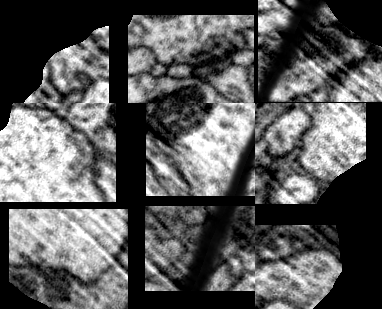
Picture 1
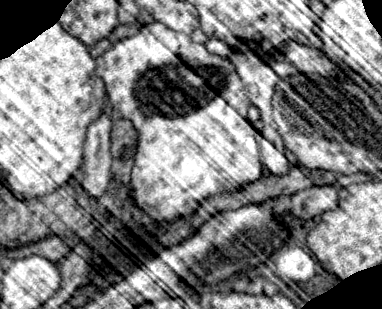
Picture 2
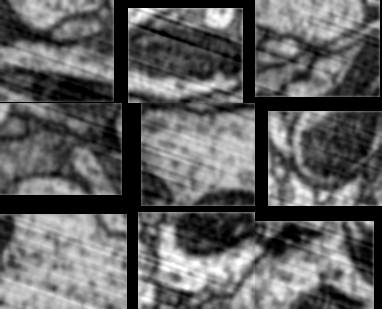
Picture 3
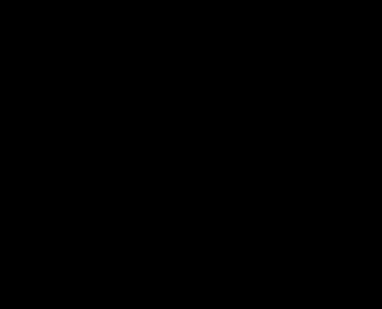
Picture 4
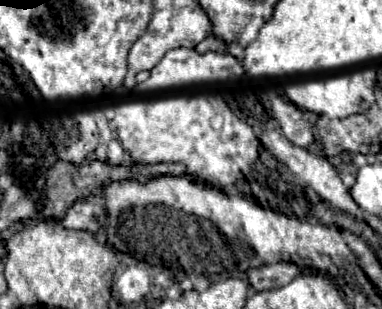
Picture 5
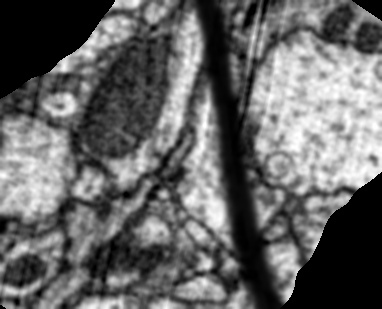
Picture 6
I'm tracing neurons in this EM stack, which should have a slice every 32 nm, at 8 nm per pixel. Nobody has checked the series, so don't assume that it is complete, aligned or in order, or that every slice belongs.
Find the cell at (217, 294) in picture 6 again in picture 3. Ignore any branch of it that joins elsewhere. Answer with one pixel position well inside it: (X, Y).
(343, 199)

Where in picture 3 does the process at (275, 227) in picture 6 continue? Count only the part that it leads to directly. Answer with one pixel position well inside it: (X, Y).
(194, 300)

